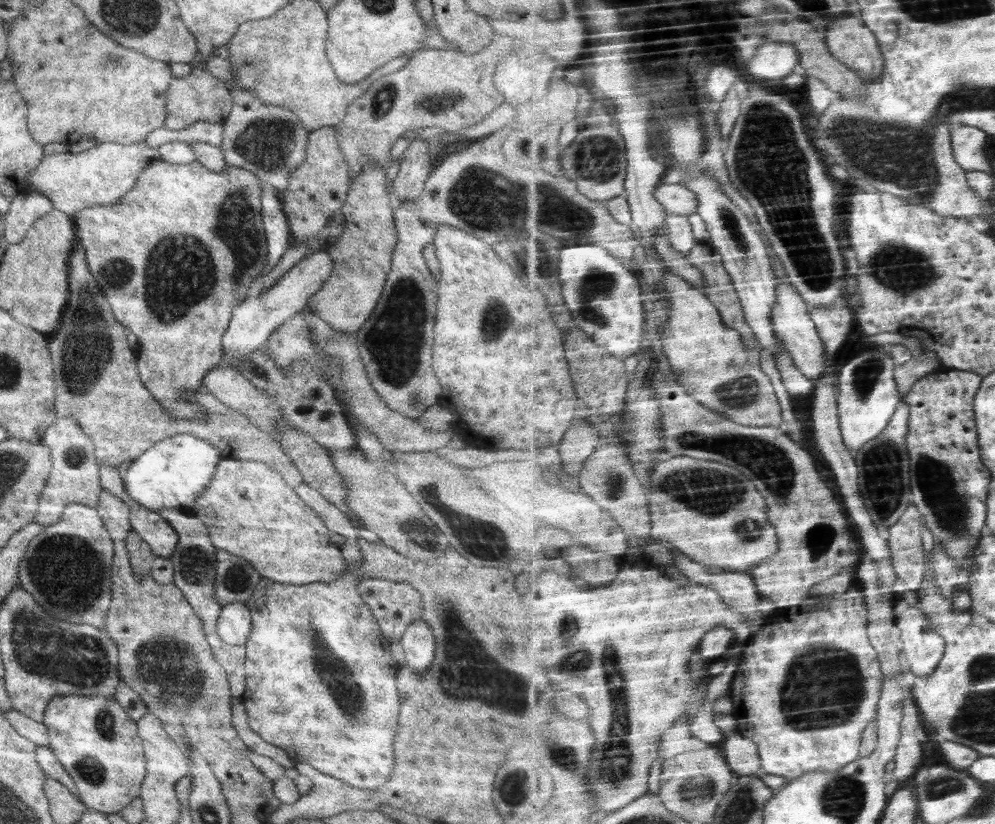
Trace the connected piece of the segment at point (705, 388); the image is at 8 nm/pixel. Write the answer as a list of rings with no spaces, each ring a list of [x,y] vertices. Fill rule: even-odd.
[[[666,274],[670,301],[670,320],[664,326],[663,352],[668,356],[678,382],[692,396],[716,412],[746,426],[784,425],[784,410],[772,378],[762,368],[760,348],[750,349],[742,331],[730,327],[722,319],[721,309],[705,292],[675,274]]]

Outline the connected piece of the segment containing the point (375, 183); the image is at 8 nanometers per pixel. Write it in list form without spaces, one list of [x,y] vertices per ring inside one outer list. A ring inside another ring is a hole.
[[[369,164],[349,184],[349,191],[343,213],[342,238],[336,238],[336,246],[328,248],[334,272],[322,284],[322,289],[309,297],[311,311],[318,314],[336,332],[355,336],[358,329],[368,320],[377,307],[385,288],[391,267],[391,258],[396,246],[397,232],[393,216],[394,198],[387,188],[384,169]]]

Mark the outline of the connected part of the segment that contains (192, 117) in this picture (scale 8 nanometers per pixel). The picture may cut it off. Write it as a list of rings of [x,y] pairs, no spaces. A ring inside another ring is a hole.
[[[193,68],[188,76],[172,77],[166,91],[166,124],[170,130],[182,130],[195,122],[223,123],[232,108],[230,90],[222,80],[212,76],[208,70]]]

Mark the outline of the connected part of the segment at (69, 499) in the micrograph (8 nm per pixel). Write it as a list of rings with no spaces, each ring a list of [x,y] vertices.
[[[56,418],[56,421],[48,426],[43,442],[50,447],[52,468],[41,492],[34,521],[44,526],[58,522],[67,504],[85,504],[96,508],[101,491],[100,466],[90,436],[82,431],[82,427],[74,418]]]

